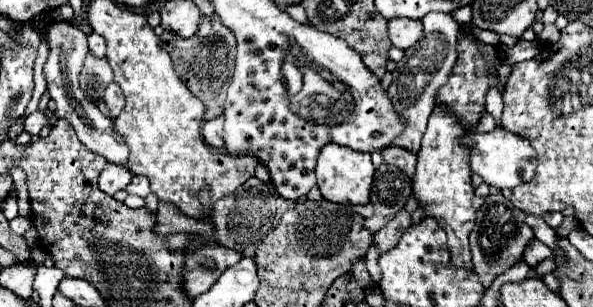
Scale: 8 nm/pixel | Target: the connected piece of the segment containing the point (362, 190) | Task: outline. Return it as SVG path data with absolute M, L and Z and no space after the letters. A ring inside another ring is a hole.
M324 145L316 165L318 189L326 201L344 203L344 205L364 205L370 201L370 189L374 181L374 165L368 153L348 149L344 145Z

